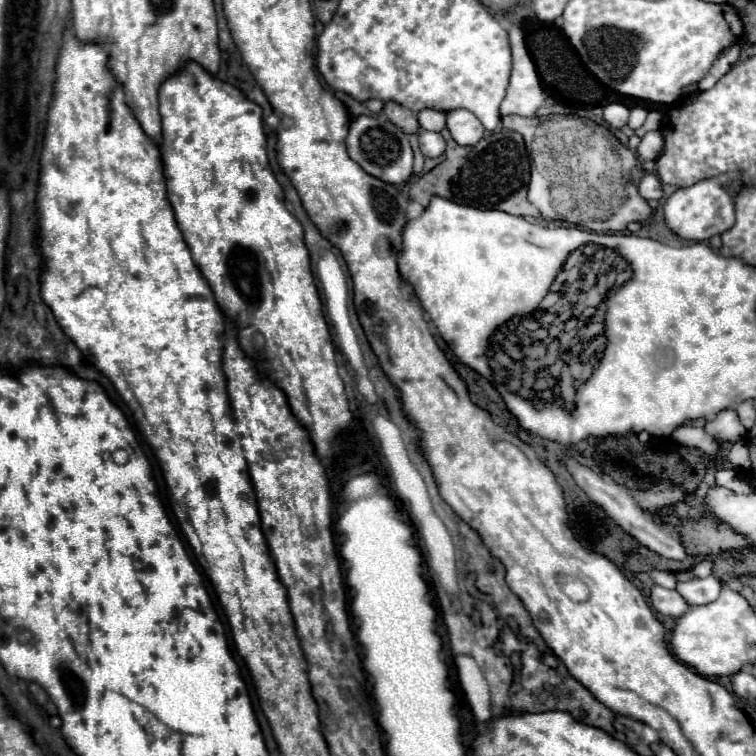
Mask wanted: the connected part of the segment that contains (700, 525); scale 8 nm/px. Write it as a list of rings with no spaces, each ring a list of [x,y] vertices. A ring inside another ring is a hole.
[[[685,520],[685,528],[683,528],[683,544],[687,546],[689,552],[693,552],[691,556],[717,556],[719,550],[751,550],[753,546],[737,532],[733,532],[729,526],[719,524],[705,524],[705,522],[697,522],[697,520]]]

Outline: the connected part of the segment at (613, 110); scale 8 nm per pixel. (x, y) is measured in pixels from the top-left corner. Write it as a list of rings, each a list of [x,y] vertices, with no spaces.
[[[609,104],[605,106],[603,118],[611,128],[623,128],[629,118],[629,108],[625,108],[623,104]]]

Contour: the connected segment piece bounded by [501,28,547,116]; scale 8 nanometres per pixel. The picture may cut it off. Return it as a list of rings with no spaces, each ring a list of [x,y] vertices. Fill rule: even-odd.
[[[509,28],[509,44],[513,52],[513,72],[507,94],[501,102],[501,116],[535,116],[535,110],[547,98],[539,84],[535,64],[531,62],[521,28]]]

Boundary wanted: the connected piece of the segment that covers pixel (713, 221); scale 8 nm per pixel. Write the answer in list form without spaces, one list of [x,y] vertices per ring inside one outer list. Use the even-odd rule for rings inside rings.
[[[729,176],[701,180],[689,188],[675,190],[663,204],[663,218],[671,232],[685,240],[693,242],[705,242],[717,234],[727,232],[735,224],[735,208],[733,208],[733,196],[725,190],[725,184],[729,182]]]

